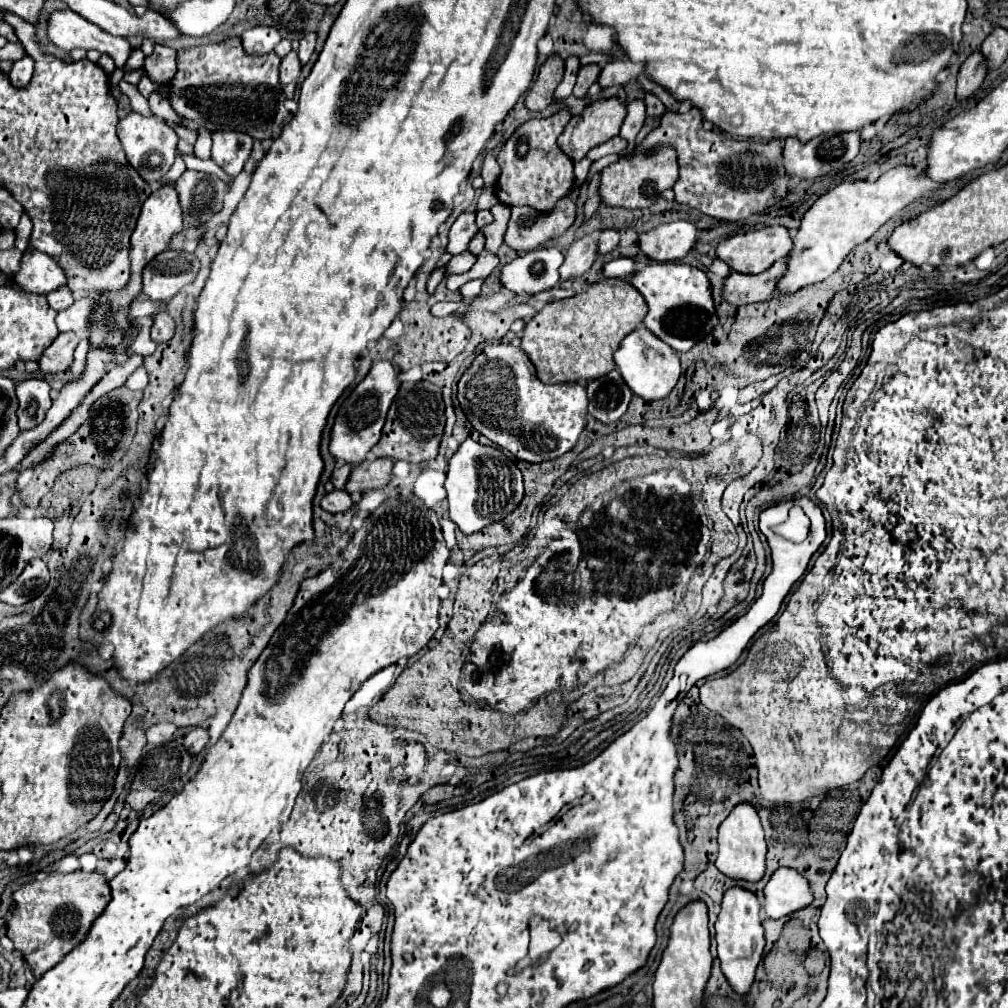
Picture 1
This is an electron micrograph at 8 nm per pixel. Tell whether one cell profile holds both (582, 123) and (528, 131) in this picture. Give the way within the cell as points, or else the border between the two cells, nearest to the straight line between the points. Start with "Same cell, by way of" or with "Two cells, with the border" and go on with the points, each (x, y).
Two cells, with the border (574, 115), (558, 139), (559, 146), (569, 155), (569, 158), (574, 163)

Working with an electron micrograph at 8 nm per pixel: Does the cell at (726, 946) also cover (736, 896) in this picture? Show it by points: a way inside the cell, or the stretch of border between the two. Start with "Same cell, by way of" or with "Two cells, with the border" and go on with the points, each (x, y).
Same cell, by way of (740, 917)

